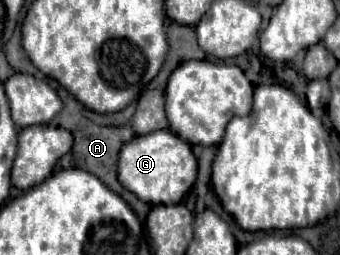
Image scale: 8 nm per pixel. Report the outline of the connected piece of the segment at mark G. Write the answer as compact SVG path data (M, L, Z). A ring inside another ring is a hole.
M168 129L138 135L120 149L118 157L118 179L138 199L152 205L176 205L193 187L198 171L198 161L186 141Z

